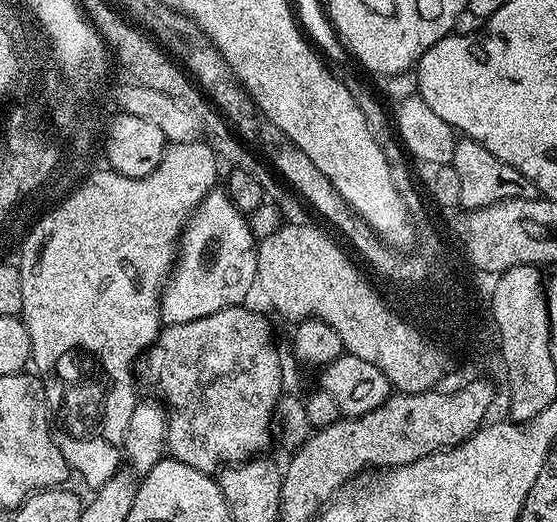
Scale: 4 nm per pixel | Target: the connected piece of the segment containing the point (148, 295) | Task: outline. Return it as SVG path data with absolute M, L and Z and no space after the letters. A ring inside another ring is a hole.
M208 141L174 142L166 149L159 168L155 168L155 172L151 172L147 176L142 178L109 176L106 182L82 181L72 193L52 207L51 213L53 212L57 218L42 216L35 224L34 230L20 243L19 269L23 284L23 304L20 317L25 323L31 340L31 366L45 390L45 403L48 404L51 415L53 443L57 445L59 452L63 452L63 460L68 464L70 471L76 477L78 474L90 486L90 491L97 491L100 486L107 484L107 480L111 480L111 476L116 470L122 469L124 433L127 432L127 424L130 423L131 414L135 411L139 401L137 386L133 383L134 363L153 345L157 335L163 329L161 325L161 294L165 291L165 283L169 281L169 275L173 273L173 264L179 257L178 242L193 211L209 195L210 190L218 185L217 166L219 167L219 159Z

